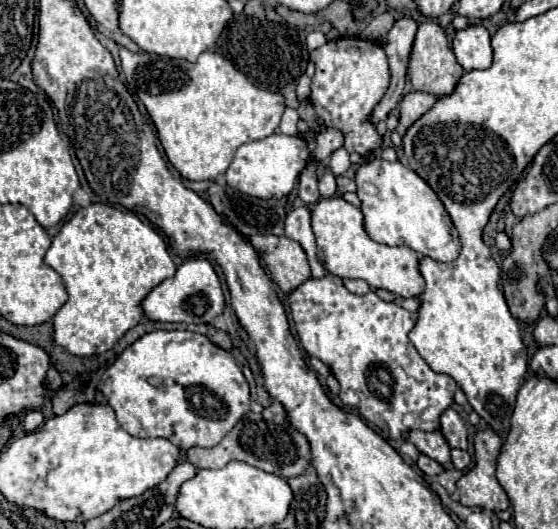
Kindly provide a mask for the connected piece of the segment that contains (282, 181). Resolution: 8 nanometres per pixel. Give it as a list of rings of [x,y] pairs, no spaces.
[[[271,134],[263,140],[255,140],[255,142],[247,142],[247,144],[239,146],[231,166],[225,172],[225,178],[227,178],[227,184],[231,184],[231,188],[235,188],[247,196],[265,198],[265,200],[285,198],[297,186],[299,176],[305,170],[307,162],[309,162],[309,150],[307,150],[307,142],[303,138]]]

